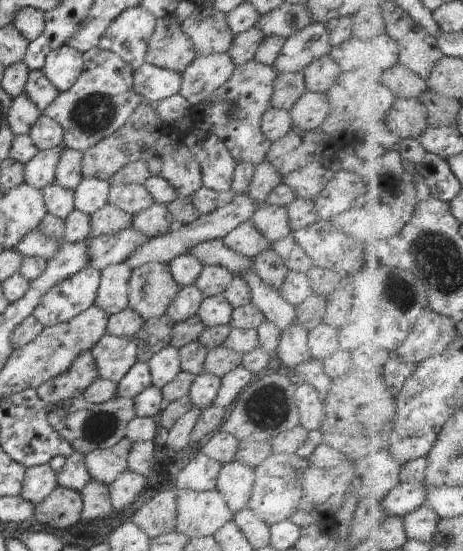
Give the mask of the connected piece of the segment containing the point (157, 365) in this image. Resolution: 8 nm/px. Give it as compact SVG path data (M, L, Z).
M171 344L156 352L146 363L151 372L152 385L159 389L172 382L181 371L179 350Z

